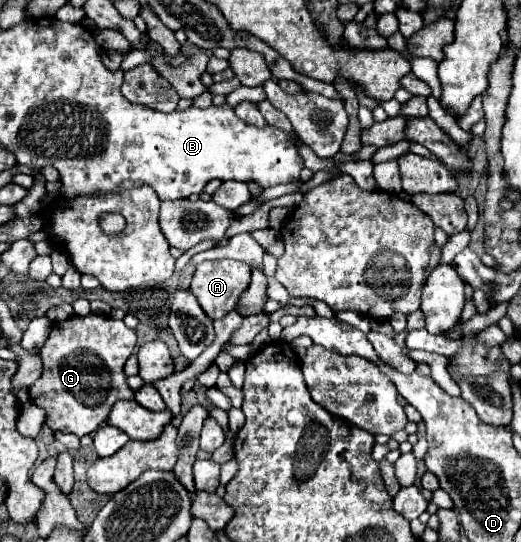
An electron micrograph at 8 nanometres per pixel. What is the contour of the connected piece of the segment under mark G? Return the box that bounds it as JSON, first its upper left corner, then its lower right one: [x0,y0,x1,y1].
[30,315,136,435]

